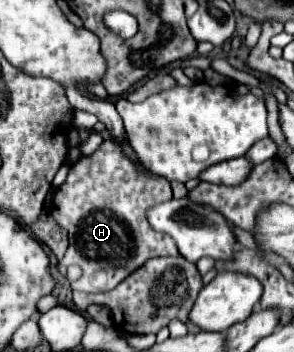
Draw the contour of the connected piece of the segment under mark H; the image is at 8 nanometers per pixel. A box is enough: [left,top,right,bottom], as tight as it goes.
[52,138,178,292]

